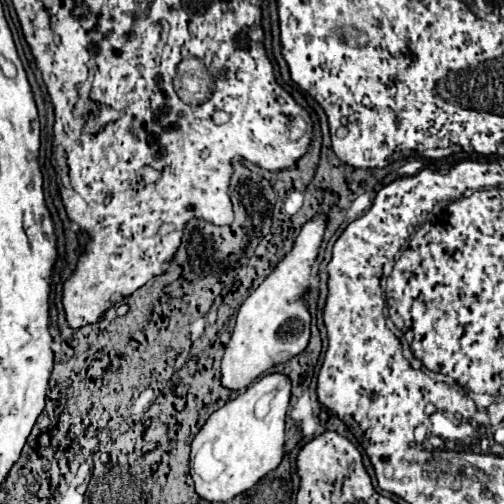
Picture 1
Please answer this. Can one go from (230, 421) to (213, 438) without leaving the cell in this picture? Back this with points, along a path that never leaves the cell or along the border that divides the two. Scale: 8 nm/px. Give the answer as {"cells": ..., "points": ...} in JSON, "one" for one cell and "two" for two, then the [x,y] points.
{"cells":"one","points":[[217,425]]}

